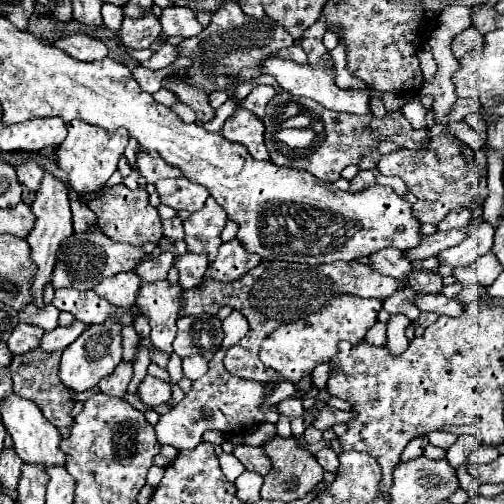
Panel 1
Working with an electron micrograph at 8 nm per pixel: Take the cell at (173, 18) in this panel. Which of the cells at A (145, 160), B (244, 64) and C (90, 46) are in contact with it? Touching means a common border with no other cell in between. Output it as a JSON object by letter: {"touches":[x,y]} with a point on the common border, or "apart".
{"A":"apart","B":{"touches":[195,35]},"C":"apart"}

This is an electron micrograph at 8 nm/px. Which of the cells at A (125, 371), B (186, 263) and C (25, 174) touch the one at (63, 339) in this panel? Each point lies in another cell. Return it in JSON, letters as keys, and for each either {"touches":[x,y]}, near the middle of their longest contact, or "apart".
{"A":"apart","B":"apart","C":"apart"}

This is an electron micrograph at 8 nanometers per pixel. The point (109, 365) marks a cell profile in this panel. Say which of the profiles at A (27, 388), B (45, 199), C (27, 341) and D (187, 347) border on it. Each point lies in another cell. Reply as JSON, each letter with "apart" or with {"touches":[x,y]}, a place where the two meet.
{"A":{"touches":[60,378]},"B":"apart","C":"apart","D":"apart"}

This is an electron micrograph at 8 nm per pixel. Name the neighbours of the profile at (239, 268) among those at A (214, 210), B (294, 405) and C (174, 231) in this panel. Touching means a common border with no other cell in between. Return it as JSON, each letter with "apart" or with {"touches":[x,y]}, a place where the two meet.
{"A":{"touches":[216,254]},"B":"apart","C":"apart"}

